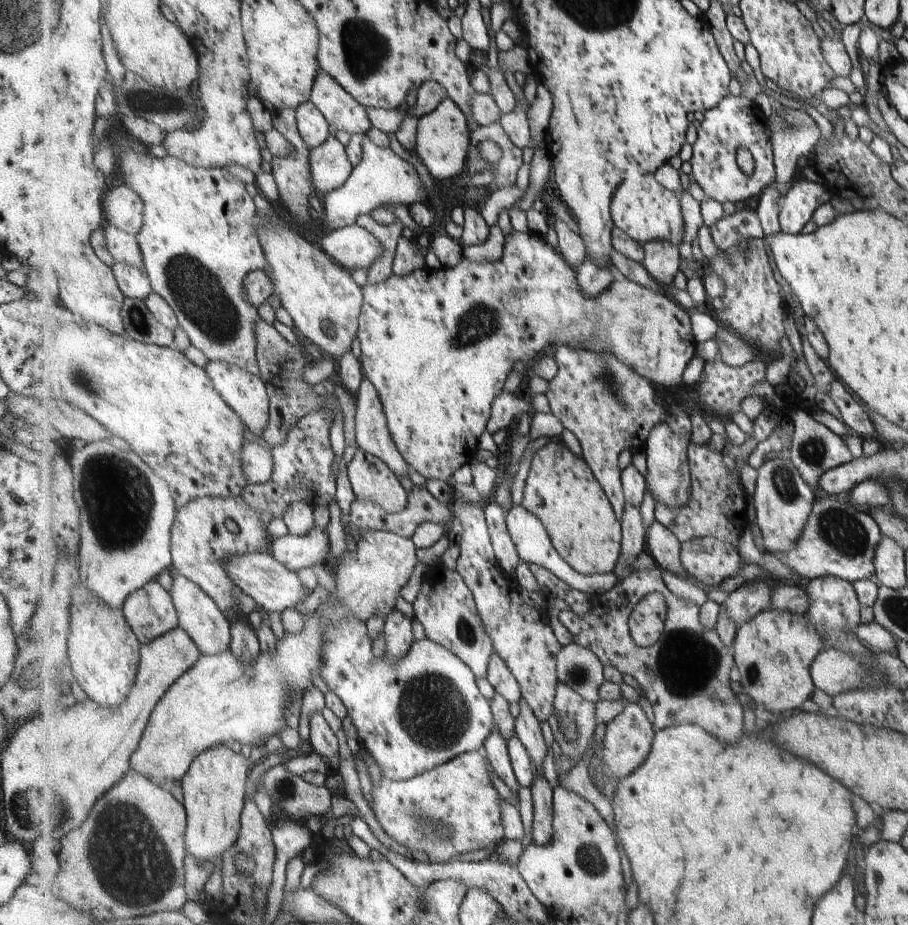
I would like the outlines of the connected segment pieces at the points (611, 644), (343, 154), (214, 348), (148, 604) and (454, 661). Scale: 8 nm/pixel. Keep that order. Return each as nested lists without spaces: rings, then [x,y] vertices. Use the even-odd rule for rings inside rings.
[[[659,568],[639,569],[611,590],[594,594],[591,602],[592,609],[585,616],[567,609],[559,610],[560,622],[570,631],[574,642],[590,648],[604,666],[614,666],[621,674],[629,674],[637,680],[643,695],[653,706],[657,730],[681,723],[697,723],[720,739],[727,738],[728,743],[744,735],[742,718],[745,712],[731,686],[731,680],[736,678],[732,644],[725,644],[716,629],[707,628],[701,622],[702,610],[697,603],[677,597],[667,588]],[[654,592],[665,595],[668,617],[660,640],[643,648],[632,637],[630,616],[642,598]]]
[[[330,136],[321,146],[312,148],[310,165],[314,183],[323,194],[340,189],[351,178],[355,167],[346,146],[335,136]]]
[[[113,136],[118,151],[118,168],[124,184],[142,198],[144,225],[136,235],[144,258],[144,268],[150,276],[154,291],[159,293],[177,315],[180,327],[189,335],[192,344],[182,351],[199,368],[210,361],[227,361],[259,375],[256,324],[259,310],[248,298],[245,279],[253,271],[263,271],[266,261],[259,236],[256,234],[256,206],[247,192],[247,183],[229,169],[195,166],[167,155],[158,158],[149,146],[131,136]]]
[[[158,579],[133,592],[123,611],[141,644],[151,643],[179,626],[173,598]]]
[[[323,603],[318,610],[318,614],[320,615],[320,622],[324,625],[325,634],[322,656],[324,667],[320,668],[322,671],[321,678],[328,688],[343,702],[347,710],[347,715],[352,719],[356,728],[357,740],[361,748],[372,756],[379,766],[383,777],[390,778],[394,781],[406,781],[410,778],[422,775],[425,771],[430,771],[435,767],[448,763],[456,756],[482,750],[485,739],[492,734],[491,730],[493,730],[493,726],[496,722],[494,721],[491,702],[488,700],[488,697],[480,691],[476,673],[473,672],[472,668],[469,668],[468,664],[465,664],[464,660],[461,660],[460,656],[457,656],[456,653],[449,650],[446,646],[426,637],[424,639],[415,640],[407,656],[405,656],[400,663],[392,665],[389,664],[384,657],[376,657],[376,654],[373,654],[373,644],[371,644],[372,641],[371,638],[369,638],[369,632],[367,632],[367,624],[365,624],[365,621],[360,621],[357,617],[350,615],[350,612],[345,607],[337,603]]]

